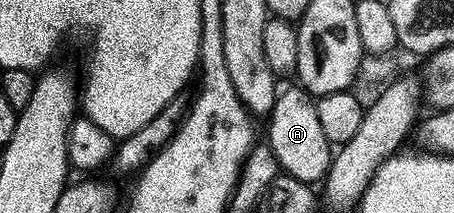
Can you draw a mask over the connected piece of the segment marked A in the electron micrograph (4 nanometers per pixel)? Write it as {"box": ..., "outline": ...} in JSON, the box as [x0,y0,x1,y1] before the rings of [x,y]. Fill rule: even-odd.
{"box":[266,85,334,185],"outline":[[[293,85],[289,91],[281,90],[276,96],[276,104],[272,114],[267,116],[266,123],[268,123],[266,143],[280,164],[281,172],[290,177],[298,177],[298,181],[309,185],[319,184],[328,173],[334,147],[322,131],[313,96],[299,85]]]}

